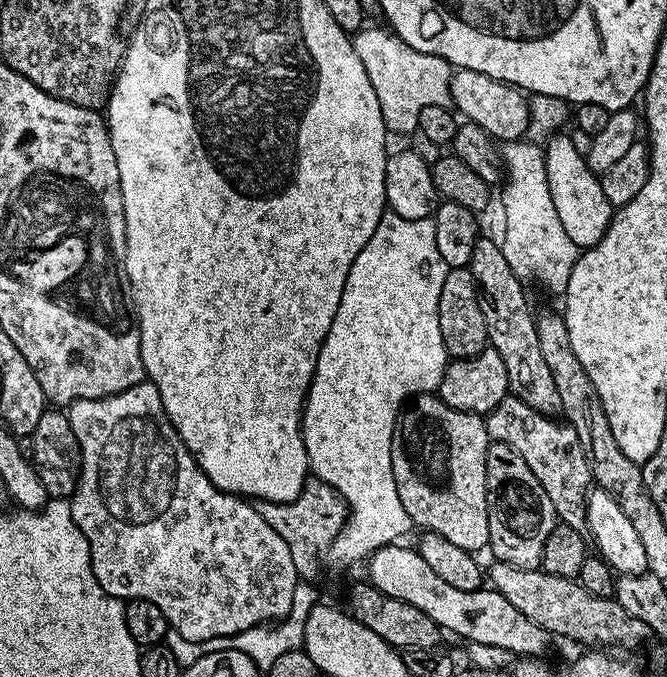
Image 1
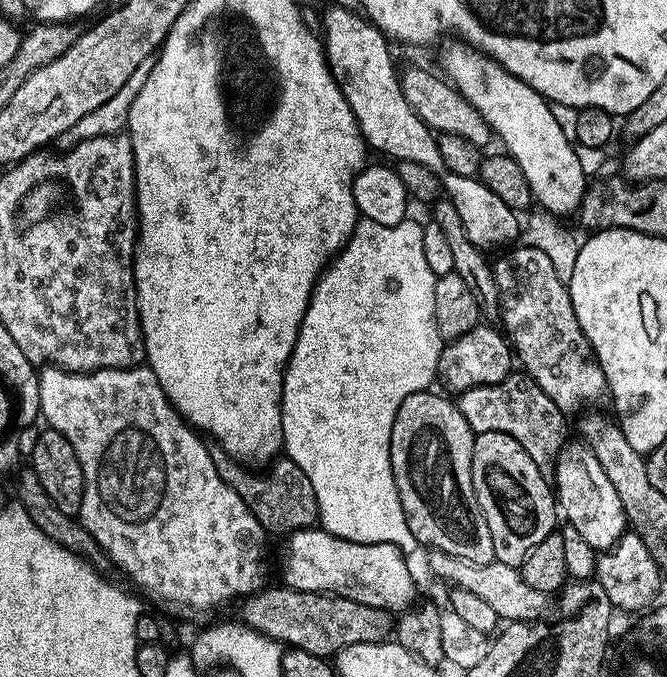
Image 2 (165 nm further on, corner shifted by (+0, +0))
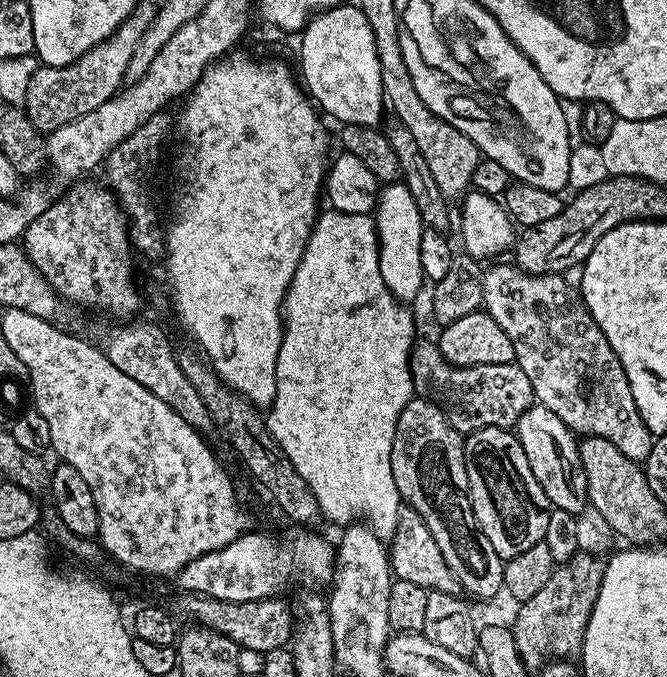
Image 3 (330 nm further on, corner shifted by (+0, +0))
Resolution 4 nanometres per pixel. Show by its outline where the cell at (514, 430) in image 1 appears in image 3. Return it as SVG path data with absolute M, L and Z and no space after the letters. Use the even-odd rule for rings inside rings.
M422 340L413 347L411 376L413 391L421 399L434 401L443 410L443 413L446 414L447 421L463 436L484 428L513 429L522 414L532 408L536 402L530 378L523 373L522 368L515 361L489 366L454 367L446 362L439 345L433 341L430 343Z

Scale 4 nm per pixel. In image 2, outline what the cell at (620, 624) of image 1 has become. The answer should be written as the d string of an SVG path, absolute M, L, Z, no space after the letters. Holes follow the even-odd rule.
M429 551L428 568L440 580L445 580L452 588L470 590L470 594L478 594L494 610L494 614L501 621L511 622L514 620L534 620L545 615L545 593L534 590L522 578L519 568L511 568L505 564L475 564L466 558L458 558L454 554L445 552Z

